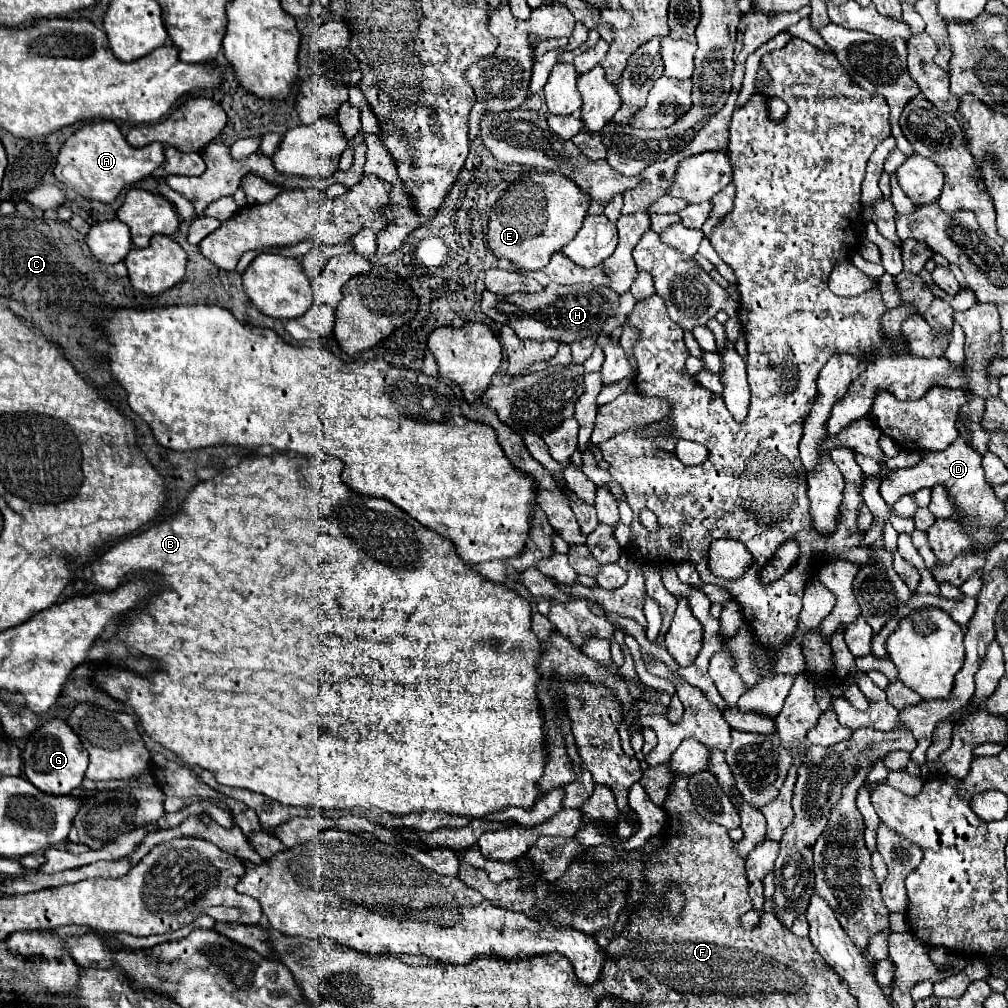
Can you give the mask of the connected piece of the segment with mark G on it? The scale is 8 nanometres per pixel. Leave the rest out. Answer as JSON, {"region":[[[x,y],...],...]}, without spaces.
{"region":[[[51,720],[41,724],[27,738],[27,744],[23,750],[23,774],[41,792],[67,796],[81,786],[87,770],[87,760],[89,760],[89,754],[79,742],[77,734],[73,734],[73,730],[63,720]]]}

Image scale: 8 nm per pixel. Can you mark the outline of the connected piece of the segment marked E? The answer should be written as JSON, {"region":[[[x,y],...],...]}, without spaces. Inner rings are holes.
{"region":[[[531,170],[529,176],[517,178],[497,198],[491,216],[487,244],[495,258],[507,260],[519,270],[539,270],[547,266],[553,252],[559,252],[583,224],[589,208],[587,194],[561,174],[547,174],[545,170]]]}

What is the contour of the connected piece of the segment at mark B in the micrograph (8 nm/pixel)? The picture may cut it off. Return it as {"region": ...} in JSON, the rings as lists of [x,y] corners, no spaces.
{"region":[[[287,454],[247,458],[225,474],[197,484],[175,518],[109,546],[97,562],[90,564],[93,578],[89,590],[115,590],[115,586],[123,583],[123,575],[150,571],[160,574],[163,584],[151,594],[149,606],[129,612],[127,622],[124,615],[116,632],[103,639],[109,646],[109,656],[125,658],[129,650],[131,654],[153,656],[161,666],[149,678],[103,668],[99,672],[107,670],[109,674],[95,678],[97,686],[109,696],[125,704],[129,702],[147,736],[181,756],[187,764],[211,770],[219,784],[261,792],[283,806],[317,806],[327,810],[377,806],[393,816],[433,810],[469,818],[485,818],[511,806],[531,810],[539,798],[537,782],[549,760],[543,730],[545,718],[537,698],[537,684],[541,680],[539,660],[545,648],[531,630],[531,604],[509,586],[491,582],[471,570],[457,556],[457,548],[449,538],[423,528],[389,500],[353,492],[341,482],[341,470],[343,462],[327,454],[311,458]]]}

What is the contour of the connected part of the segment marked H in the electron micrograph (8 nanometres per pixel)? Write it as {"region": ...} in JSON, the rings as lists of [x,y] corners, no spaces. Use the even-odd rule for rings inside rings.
{"region":[[[549,284],[537,294],[491,294],[483,292],[481,310],[497,324],[511,326],[519,338],[527,340],[557,340],[557,342],[575,342],[589,336],[595,336],[605,326],[607,318],[611,318],[619,308],[619,294],[609,286],[559,286]]]}

